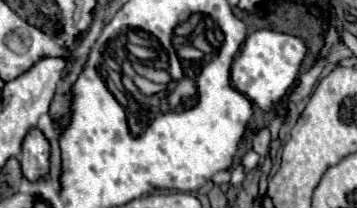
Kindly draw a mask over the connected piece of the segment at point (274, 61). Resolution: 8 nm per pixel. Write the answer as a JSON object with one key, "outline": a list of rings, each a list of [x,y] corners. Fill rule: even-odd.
{"outline":[[[259,30],[247,36],[241,54],[233,62],[231,68],[231,80],[237,90],[241,90],[247,98],[251,98],[259,108],[269,110],[279,104],[279,100],[285,100],[291,86],[295,84],[299,76],[299,64],[305,56],[307,48],[305,44],[289,34],[273,32],[273,30]]]}

